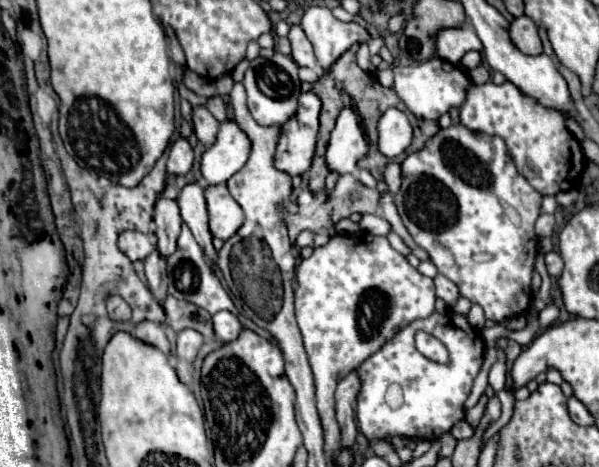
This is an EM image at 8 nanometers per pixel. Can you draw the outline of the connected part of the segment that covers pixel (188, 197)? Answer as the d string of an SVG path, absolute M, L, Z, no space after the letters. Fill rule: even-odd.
M198 183L186 185L178 197L180 213L184 223L190 227L192 235L196 235L196 241L200 247L204 247L204 257L208 267L216 271L216 249L212 245L212 233L208 231L208 213L206 213L206 201L204 201L204 189Z

